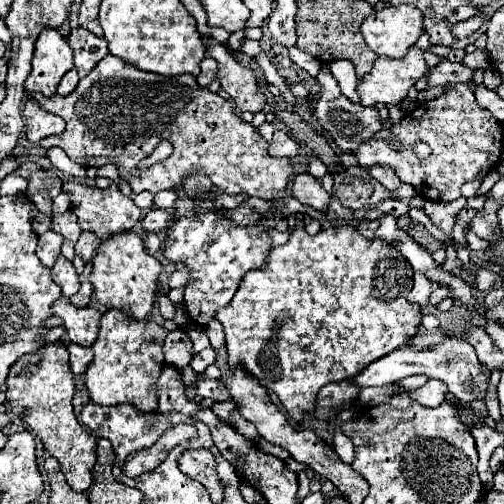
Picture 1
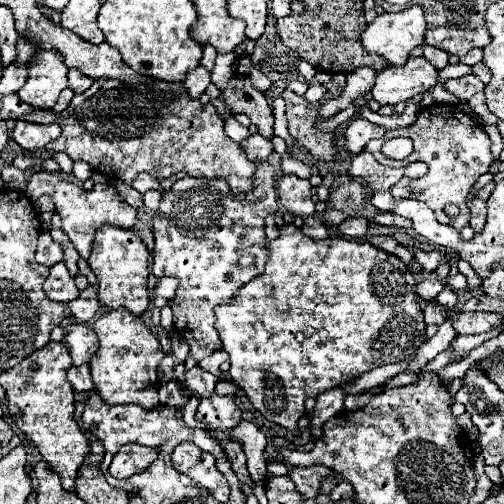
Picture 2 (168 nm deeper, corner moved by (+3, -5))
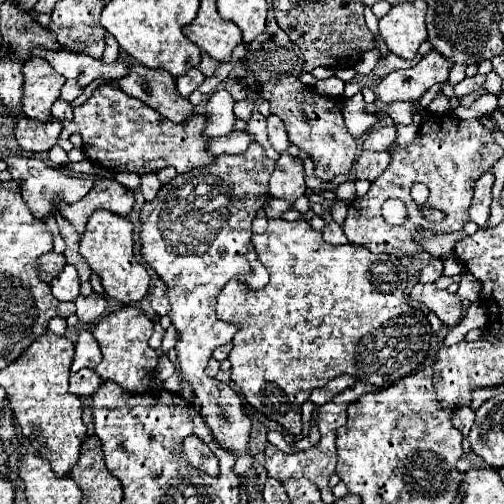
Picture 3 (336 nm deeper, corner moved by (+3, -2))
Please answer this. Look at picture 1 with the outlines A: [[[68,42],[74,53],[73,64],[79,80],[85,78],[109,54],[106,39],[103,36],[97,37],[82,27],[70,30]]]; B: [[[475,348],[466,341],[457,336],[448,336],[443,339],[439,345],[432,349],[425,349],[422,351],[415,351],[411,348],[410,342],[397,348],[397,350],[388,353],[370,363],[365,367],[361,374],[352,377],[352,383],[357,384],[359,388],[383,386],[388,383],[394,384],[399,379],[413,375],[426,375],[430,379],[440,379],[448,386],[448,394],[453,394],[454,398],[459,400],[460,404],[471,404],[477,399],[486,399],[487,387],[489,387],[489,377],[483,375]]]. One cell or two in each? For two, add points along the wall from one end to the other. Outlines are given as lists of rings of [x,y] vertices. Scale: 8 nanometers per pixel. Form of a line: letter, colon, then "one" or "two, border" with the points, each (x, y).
A: one
B: one

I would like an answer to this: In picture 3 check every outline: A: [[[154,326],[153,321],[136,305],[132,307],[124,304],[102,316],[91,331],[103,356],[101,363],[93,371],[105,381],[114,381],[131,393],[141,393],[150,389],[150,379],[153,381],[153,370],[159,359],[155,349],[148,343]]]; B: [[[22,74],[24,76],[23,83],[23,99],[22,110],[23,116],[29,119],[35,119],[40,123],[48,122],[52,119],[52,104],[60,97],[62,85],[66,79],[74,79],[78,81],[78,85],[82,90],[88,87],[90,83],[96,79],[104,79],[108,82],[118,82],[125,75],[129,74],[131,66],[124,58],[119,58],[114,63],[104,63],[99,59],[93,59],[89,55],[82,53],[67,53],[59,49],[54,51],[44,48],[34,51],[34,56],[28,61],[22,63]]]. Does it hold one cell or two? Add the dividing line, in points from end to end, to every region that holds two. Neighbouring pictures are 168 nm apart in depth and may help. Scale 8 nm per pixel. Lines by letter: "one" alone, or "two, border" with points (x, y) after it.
A: one
B: two, border (34, 56), (41, 56), (66, 78)

